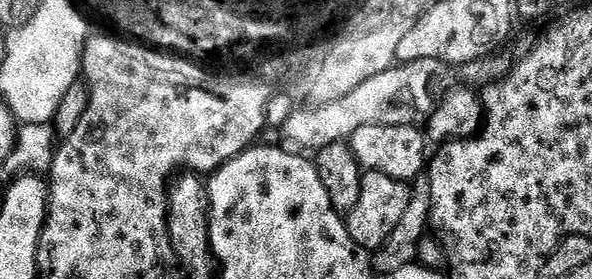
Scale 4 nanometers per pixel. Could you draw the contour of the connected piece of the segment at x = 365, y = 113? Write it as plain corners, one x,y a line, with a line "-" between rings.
426,62
394,64
339,100
312,105
311,110
296,108
286,115
284,122
287,123
283,126
283,134
292,142
292,147
302,148
304,151
311,150
307,152
318,152
334,142
347,142
355,135
357,128
409,126
418,123
419,110
425,109
431,102
430,96
426,94
426,90
431,86
430,80
427,79
427,70
429,66

